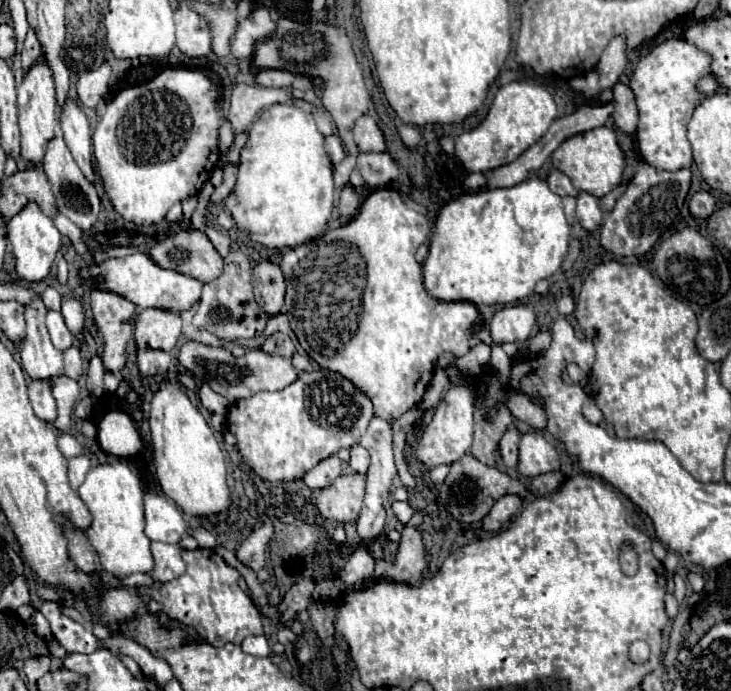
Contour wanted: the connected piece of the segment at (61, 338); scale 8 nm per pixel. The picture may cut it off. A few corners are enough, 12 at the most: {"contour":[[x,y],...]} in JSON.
{"contour":[[59,311],[45,317],[47,331],[57,349],[73,345],[73,335]]}

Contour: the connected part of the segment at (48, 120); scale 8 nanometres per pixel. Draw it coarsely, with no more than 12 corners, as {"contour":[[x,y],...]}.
{"contour":[[39,57],[17,89],[21,157],[41,163],[57,127],[53,73]]}

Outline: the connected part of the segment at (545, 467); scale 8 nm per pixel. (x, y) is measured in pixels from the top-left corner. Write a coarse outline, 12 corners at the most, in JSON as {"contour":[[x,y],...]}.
{"contour":[[541,431],[519,441],[519,473],[559,469],[557,449]]}

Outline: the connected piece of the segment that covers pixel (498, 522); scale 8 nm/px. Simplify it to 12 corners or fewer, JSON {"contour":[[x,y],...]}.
{"contour":[[503,495],[485,515],[483,529],[499,531],[523,507],[521,497]]}

